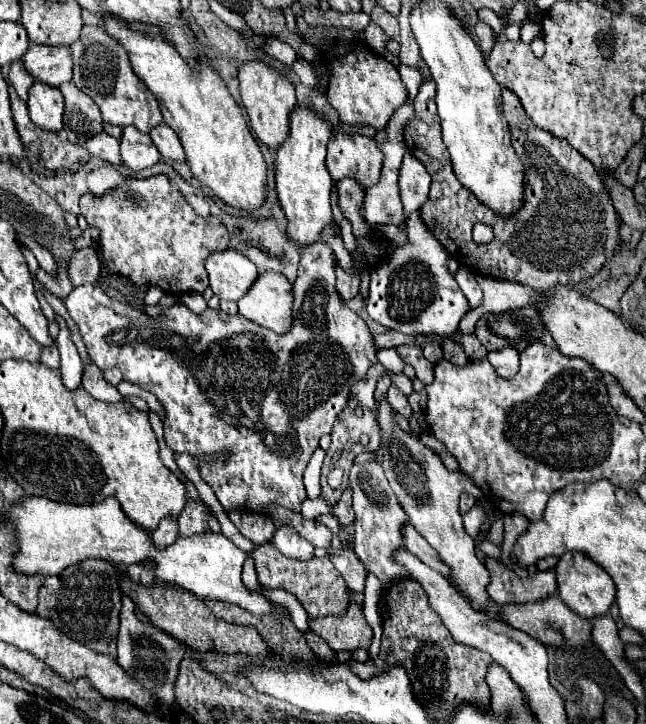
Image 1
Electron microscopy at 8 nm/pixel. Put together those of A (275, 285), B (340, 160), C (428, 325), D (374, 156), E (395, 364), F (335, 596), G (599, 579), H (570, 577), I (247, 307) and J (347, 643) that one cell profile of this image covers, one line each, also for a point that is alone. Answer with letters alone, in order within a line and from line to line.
A I
B D
C
E
F
G H
J

